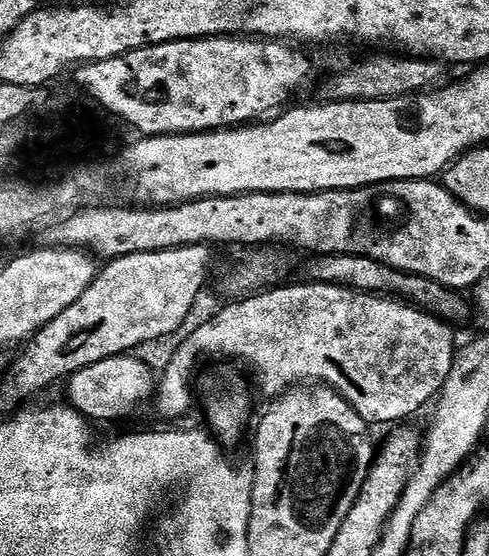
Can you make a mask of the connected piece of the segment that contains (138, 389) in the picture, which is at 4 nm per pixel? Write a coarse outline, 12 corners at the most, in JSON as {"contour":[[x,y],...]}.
{"contour":[[133,354],[68,377],[70,407],[96,422],[133,413],[155,376]]}

